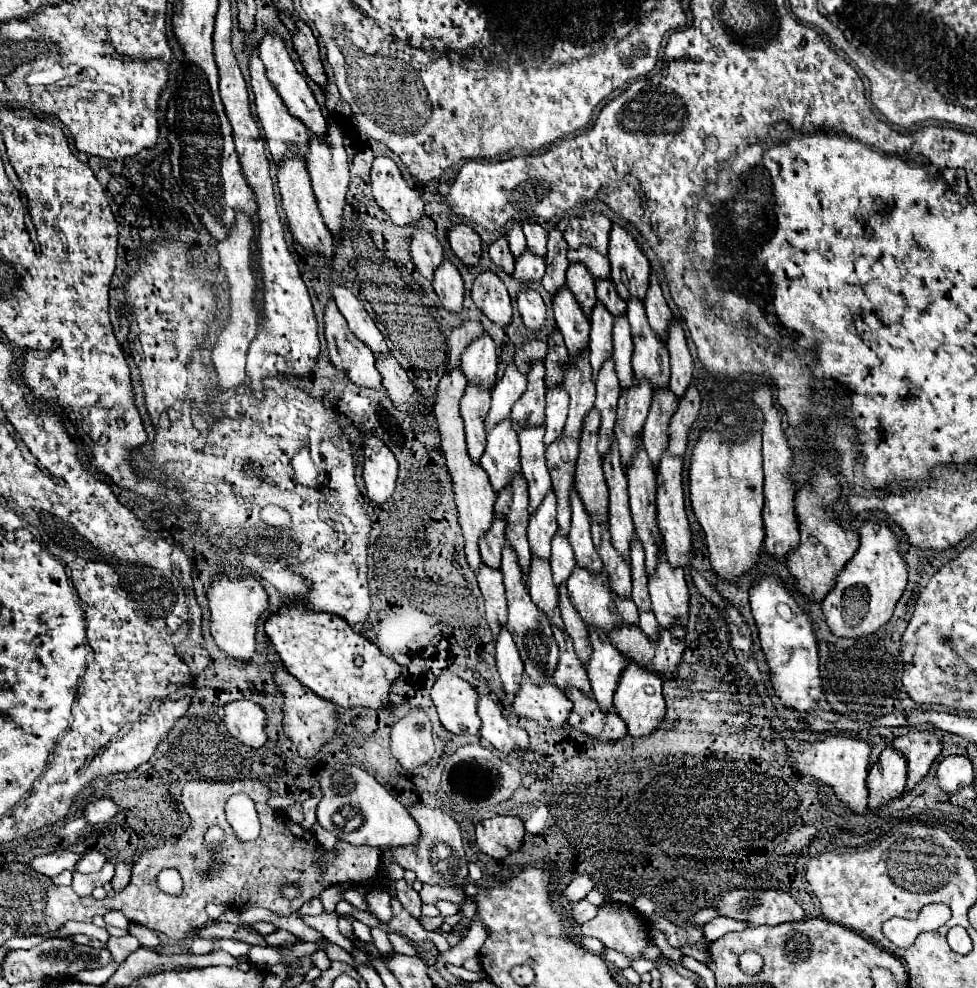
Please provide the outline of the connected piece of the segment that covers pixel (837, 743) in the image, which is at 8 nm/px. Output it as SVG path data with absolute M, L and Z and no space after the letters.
M830 735L820 743L806 743L806 741L784 741L790 753L790 763L796 767L798 773L810 775L826 785L830 785L840 799L840 803L854 815L862 815L866 811L866 775L868 775L868 755L870 745L860 739Z

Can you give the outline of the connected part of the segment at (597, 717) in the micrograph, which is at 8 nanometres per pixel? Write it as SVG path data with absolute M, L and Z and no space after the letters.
M566 689L568 699L574 703L574 709L570 713L568 723L578 729L580 733L598 739L598 741L618 741L622 737L626 737L626 727L612 727L610 723L606 723L606 715L600 711L600 707L596 705L594 699L586 697L584 693L580 693L578 689Z

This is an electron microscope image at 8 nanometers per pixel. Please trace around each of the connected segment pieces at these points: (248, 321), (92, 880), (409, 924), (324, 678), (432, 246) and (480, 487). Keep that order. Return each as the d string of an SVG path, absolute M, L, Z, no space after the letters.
M240 213L236 225L230 229L228 239L224 239L222 243L216 245L218 255L220 255L220 267L224 269L226 279L230 283L230 317L220 331L216 345L212 347L212 363L218 373L220 391L228 391L232 387L240 387L246 383L246 373L244 373L246 351L248 351L248 345L252 343L252 339L256 337L256 329L258 329L258 317L256 317L256 309L254 309L256 273L250 267L252 237L254 237L252 223L248 221L246 215Z
M110 861L98 873L78 873L78 871L74 871L72 889L78 895L90 895L96 887L104 887L106 883L110 883L112 877L114 877L114 863L110 863Z
M392 899L392 919L388 921L388 927L394 933L400 933L404 937L408 937L414 943L426 941L426 931L424 927L418 923L418 919L414 919L398 899Z
M286 599L284 605L268 617L264 627L284 667L316 695L332 701L342 709L382 709L388 705L390 687L402 671L400 665L382 655L380 649L366 637L354 633L342 617L300 609L298 601Z
M416 227L414 235L412 235L410 255L412 255L412 263L416 265L416 269L428 281L432 281L436 267L444 259L444 251L442 251L442 245L438 243L438 239L422 227Z
M460 369L448 371L438 385L436 403L434 403L434 417L438 421L438 431L440 431L440 439L442 439L442 453L446 457L446 467L448 467L448 473L452 475L452 483L454 483L454 501L456 501L456 509L458 509L458 523L460 523L462 537L464 537L466 561L468 561L470 569L474 573L478 573L478 569L482 565L478 543L494 521L496 493L494 493L494 489L488 481L486 471L480 465L472 463L472 459L468 457L468 451L466 451L464 421L462 421L462 415L460 415L460 399L464 395L466 385L468 385L468 381L466 381L466 377L462 375Z

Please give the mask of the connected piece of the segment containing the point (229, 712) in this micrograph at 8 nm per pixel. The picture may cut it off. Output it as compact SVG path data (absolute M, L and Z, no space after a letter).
M232 701L224 707L224 725L232 737L242 741L248 747L262 747L268 737L264 733L264 723L266 723L266 713L262 711L260 705L252 701Z

